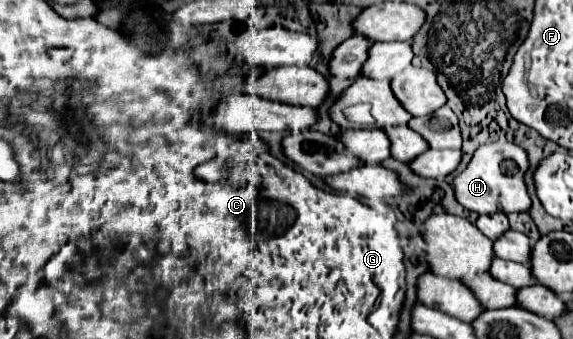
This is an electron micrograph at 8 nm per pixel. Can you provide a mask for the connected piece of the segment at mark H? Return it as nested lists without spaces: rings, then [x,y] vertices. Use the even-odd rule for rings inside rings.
[[[494,141],[494,143],[480,145],[474,151],[468,167],[460,175],[456,175],[452,181],[456,201],[470,211],[486,213],[486,215],[496,213],[496,211],[504,211],[504,213],[528,211],[530,197],[524,183],[526,169],[528,169],[526,151],[518,147],[516,143]]]

